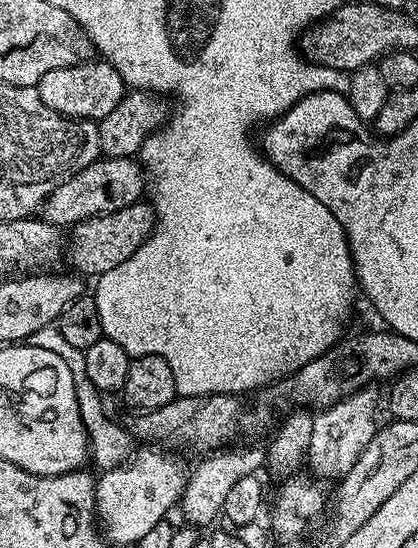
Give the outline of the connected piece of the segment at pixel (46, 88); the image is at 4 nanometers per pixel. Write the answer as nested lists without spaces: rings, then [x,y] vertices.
[[[90,59],[75,67],[55,67],[55,71],[47,71],[47,75],[39,79],[35,88],[39,99],[43,99],[51,111],[62,113],[65,117],[95,122],[111,115],[127,92],[125,80],[119,71],[115,71],[113,64],[104,59]]]

